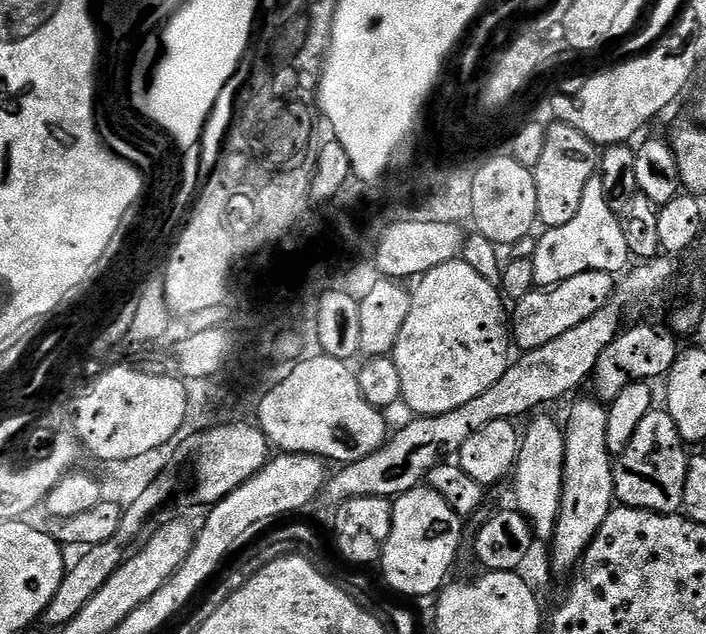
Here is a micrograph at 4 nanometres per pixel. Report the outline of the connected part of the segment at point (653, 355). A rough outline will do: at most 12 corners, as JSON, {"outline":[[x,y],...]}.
{"outline":[[625,327],[590,377],[611,402],[637,382],[667,377],[671,331]]}

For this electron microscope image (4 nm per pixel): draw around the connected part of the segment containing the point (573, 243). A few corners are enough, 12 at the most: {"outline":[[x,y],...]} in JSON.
{"outline":[[599,179],[566,226],[541,233],[537,289],[577,274],[620,274],[630,253]]}

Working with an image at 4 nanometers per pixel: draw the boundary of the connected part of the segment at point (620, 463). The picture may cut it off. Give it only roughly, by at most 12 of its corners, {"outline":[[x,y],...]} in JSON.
{"outline":[[653,410],[615,457],[616,500],[679,513],[689,453]]}

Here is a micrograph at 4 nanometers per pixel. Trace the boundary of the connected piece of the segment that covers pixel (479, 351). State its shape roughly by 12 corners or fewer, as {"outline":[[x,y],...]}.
{"outline":[[462,258],[420,276],[390,353],[416,416],[486,394],[506,300]]}

